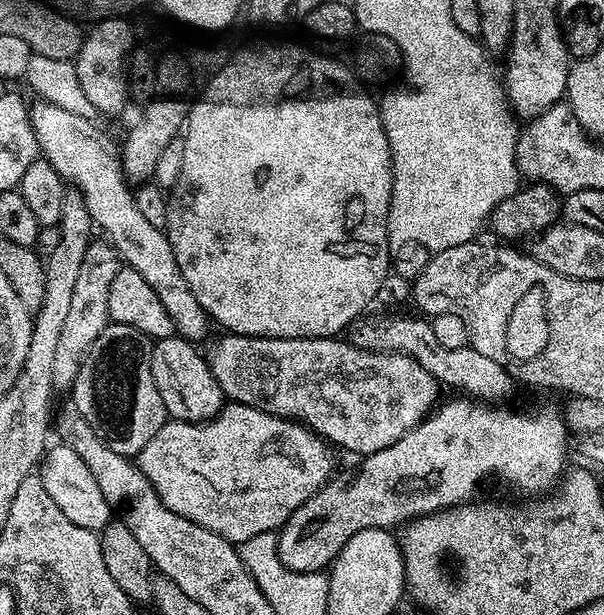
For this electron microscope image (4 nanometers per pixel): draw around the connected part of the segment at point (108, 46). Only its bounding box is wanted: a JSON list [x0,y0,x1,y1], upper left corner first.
[74,18,134,114]

